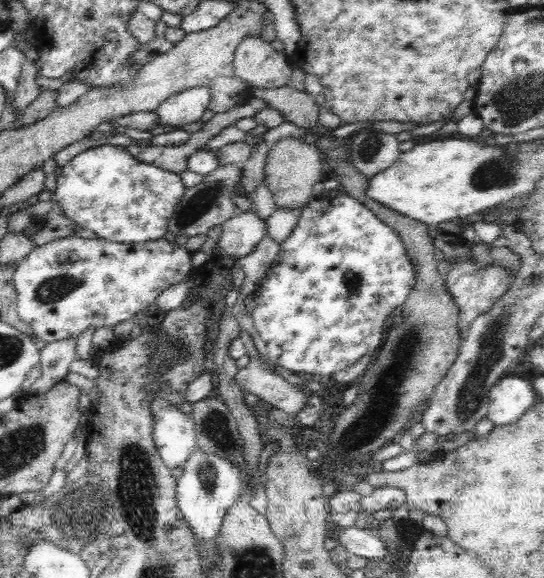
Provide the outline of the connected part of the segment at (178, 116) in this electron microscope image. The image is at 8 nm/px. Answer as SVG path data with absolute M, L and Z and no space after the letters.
M193 87L176 95L171 95L154 111L157 123L162 127L181 127L201 119L208 107L210 90L206 87Z

